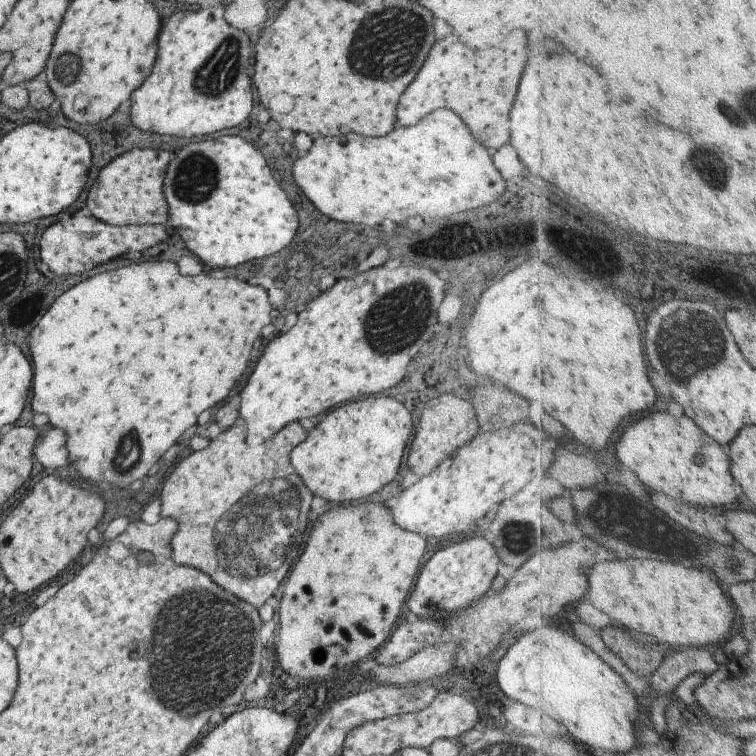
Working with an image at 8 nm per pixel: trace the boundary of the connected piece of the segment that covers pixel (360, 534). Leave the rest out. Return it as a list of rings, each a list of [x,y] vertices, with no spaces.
[[[350,502],[348,504],[337,504],[333,508],[329,508],[327,512],[323,512],[327,516],[319,516],[311,530],[309,530],[309,536],[307,536],[307,554],[303,550],[303,554],[299,556],[297,564],[293,566],[293,570],[287,576],[287,581],[282,589],[282,596],[279,599],[277,608],[277,618],[279,618],[279,632],[277,632],[277,638],[271,638],[271,642],[275,640],[277,646],[275,646],[275,652],[272,652],[279,666],[287,674],[295,675],[297,677],[307,678],[307,680],[314,679],[319,680],[323,676],[331,676],[338,668],[343,668],[351,662],[359,662],[360,664],[370,660],[373,652],[377,650],[385,641],[388,640],[388,636],[393,631],[393,626],[397,622],[397,616],[400,615],[402,610],[403,600],[407,598],[410,590],[412,589],[413,576],[420,570],[419,564],[423,560],[423,554],[425,554],[425,546],[427,542],[425,537],[419,533],[411,532],[402,529],[400,526],[393,524],[393,518],[391,518],[391,512],[389,508],[385,508],[383,504],[379,502]]]

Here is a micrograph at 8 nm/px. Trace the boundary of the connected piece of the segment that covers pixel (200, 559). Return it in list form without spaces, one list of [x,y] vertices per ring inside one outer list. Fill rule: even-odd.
[[[239,421],[225,431],[220,430],[207,447],[191,452],[189,456],[179,460],[177,466],[169,472],[168,478],[165,478],[161,486],[163,490],[159,492],[160,518],[172,518],[178,526],[170,540],[171,560],[175,564],[206,572],[224,591],[255,608],[267,602],[283,580],[287,566],[293,566],[303,550],[307,510],[313,496],[305,488],[289,460],[291,449],[303,440],[305,430],[299,422],[291,422],[268,439],[254,447],[249,446],[246,428]]]

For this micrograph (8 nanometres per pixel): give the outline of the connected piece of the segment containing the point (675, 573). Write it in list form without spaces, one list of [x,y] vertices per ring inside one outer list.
[[[613,559],[597,563],[588,574],[588,601],[594,608],[606,613],[629,629],[640,630],[673,646],[703,647],[729,637],[736,608],[720,582],[708,570],[687,568],[683,564],[654,559]]]

